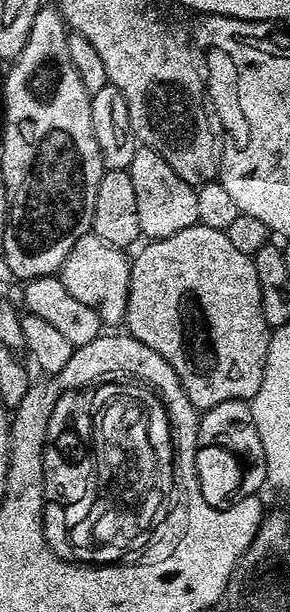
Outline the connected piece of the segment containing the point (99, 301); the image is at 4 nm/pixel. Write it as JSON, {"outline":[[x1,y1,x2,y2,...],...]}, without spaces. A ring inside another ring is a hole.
{"outline":[[92,234,79,238,67,254,59,273,59,279,67,291,79,302,83,302,95,310,95,314,101,319,102,325,120,325,125,319,127,310,127,298,129,297,129,265,130,257,120,248,112,248,105,244,99,237]]}

